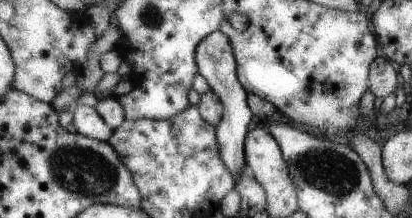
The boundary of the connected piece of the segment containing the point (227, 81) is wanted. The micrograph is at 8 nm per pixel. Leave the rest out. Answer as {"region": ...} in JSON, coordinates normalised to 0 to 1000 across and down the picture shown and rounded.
{"region":[[[532,133],[495,170],[476,216],[476,294],[481,335],[507,385],[517,427],[541,477],[544,505],[536,555],[522,587],[524,633],[534,674],[539,734],[558,775],[568,835],[578,826],[585,780],[600,775],[592,711],[592,647],[604,601],[604,564],[614,546],[612,509],[600,482],[600,422],[585,390],[573,339],[573,271],[556,174]]]}

